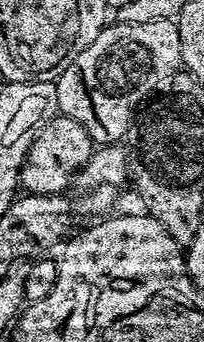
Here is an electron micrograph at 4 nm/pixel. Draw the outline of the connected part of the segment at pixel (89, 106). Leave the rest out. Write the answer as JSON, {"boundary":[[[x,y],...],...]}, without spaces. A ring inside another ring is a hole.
{"boundary":[[[174,19],[139,23],[114,21],[103,27],[96,41],[92,41],[92,45],[83,49],[58,76],[54,83],[54,102],[61,114],[80,121],[80,125],[88,129],[95,144],[118,145],[131,134],[132,120],[140,104],[153,92],[150,90],[160,86],[174,70],[181,67],[180,33]]]}

